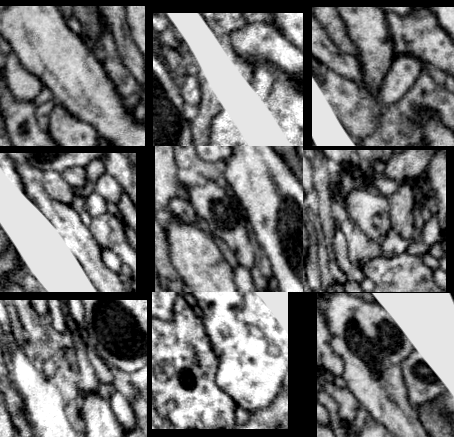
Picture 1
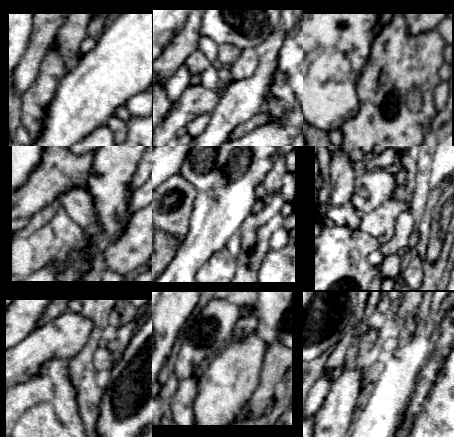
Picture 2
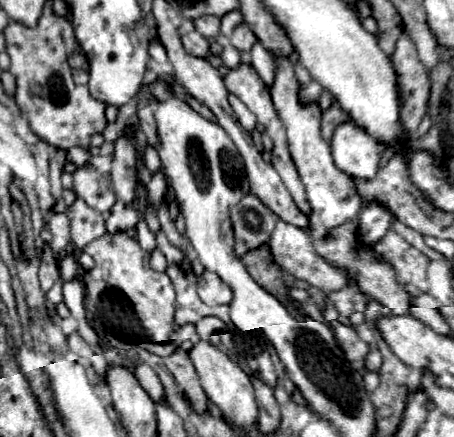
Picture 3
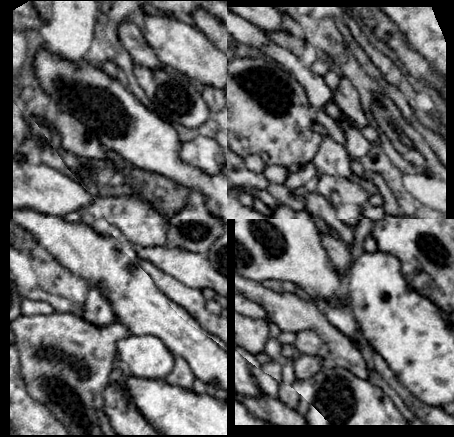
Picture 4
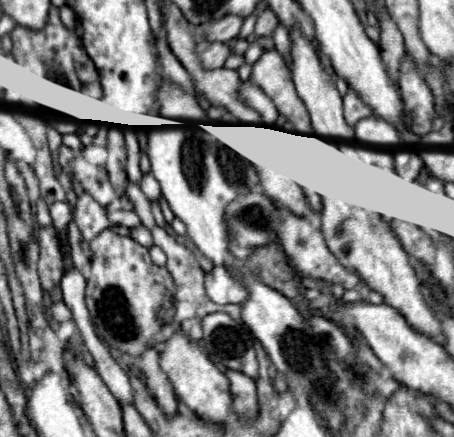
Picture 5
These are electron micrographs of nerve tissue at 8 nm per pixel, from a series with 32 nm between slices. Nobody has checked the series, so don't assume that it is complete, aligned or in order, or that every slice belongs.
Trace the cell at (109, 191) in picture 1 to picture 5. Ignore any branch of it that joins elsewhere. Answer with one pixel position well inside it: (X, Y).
(268, 21)

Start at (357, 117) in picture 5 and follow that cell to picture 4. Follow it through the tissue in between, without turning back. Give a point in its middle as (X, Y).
(181, 376)

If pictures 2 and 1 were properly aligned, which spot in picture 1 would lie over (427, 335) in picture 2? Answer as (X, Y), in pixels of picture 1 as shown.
(14, 360)

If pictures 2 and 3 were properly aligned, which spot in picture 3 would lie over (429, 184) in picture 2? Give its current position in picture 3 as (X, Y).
(36, 184)

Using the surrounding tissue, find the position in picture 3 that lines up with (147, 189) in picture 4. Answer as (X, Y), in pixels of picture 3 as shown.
(272, 275)

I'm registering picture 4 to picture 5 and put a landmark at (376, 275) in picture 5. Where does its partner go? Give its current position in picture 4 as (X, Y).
(80, 235)

